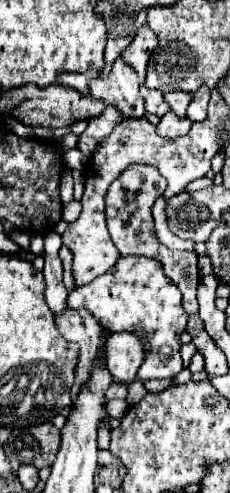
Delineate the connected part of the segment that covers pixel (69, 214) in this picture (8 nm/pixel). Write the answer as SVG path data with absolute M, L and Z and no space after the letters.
M71 200L71 202L63 208L63 220L65 220L65 222L73 222L75 218L79 218L79 214L81 214L81 202L77 202L77 200Z

